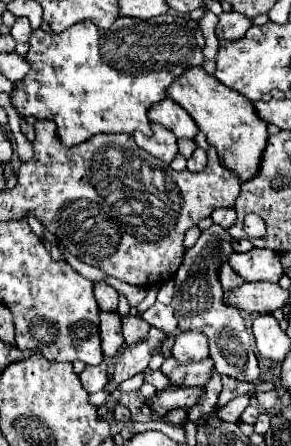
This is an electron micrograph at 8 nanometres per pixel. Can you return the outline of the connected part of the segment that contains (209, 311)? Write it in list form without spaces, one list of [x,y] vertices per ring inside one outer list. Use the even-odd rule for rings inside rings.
[[[213,224],[211,228],[203,230],[199,240],[185,252],[183,262],[179,270],[173,276],[175,294],[171,300],[171,308],[175,310],[175,316],[179,320],[179,330],[201,330],[209,338],[209,350],[211,358],[215,360],[217,372],[223,376],[233,376],[239,380],[253,382],[259,378],[259,362],[255,352],[249,344],[249,334],[243,322],[241,312],[227,304],[223,298],[223,288],[219,282],[219,268],[223,262],[227,262],[233,254],[233,236],[223,230],[219,224]]]

